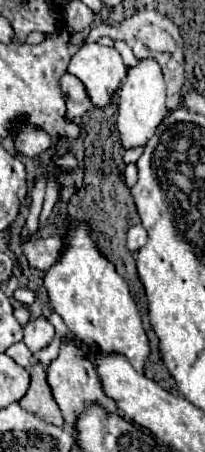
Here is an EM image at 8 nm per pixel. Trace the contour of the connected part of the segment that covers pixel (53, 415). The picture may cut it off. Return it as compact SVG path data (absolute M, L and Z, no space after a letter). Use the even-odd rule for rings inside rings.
M34 362L34 364L30 364L28 372L30 372L30 388L28 388L28 392L24 394L24 398L18 404L24 410L28 410L30 414L36 414L38 418L44 418L46 422L50 422L54 426L64 428L66 422L64 422L64 418L60 414L60 408L56 406L56 402L52 398L50 386L46 382L44 366L40 362Z

